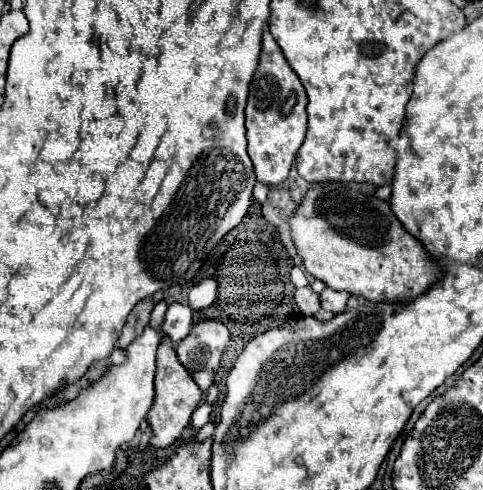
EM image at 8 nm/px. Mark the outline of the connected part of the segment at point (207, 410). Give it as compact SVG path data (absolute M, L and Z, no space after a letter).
M209 403L199 405L197 411L191 415L191 427L193 429L201 429L209 421L209 415L211 415L211 405Z

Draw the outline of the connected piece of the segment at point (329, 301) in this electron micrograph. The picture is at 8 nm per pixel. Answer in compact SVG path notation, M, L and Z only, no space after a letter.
M325 287L323 293L321 293L319 297L321 297L321 307L323 307L325 311L341 313L341 311L345 311L345 307L347 307L347 299L349 299L351 295L345 293L345 291L335 291L335 289Z

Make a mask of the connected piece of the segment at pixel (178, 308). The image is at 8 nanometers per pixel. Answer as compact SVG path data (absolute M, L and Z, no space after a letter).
M171 303L165 315L163 331L159 335L169 335L173 343L179 343L189 335L191 327L193 327L193 311L187 305Z

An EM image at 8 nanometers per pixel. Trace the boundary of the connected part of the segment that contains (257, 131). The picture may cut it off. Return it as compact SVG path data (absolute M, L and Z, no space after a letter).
M263 31L263 49L245 107L247 152L253 161L255 177L259 183L281 185L289 177L289 169L295 163L297 151L303 145L307 133L305 107L307 95L299 77L283 59L283 53L273 35L269 31Z

